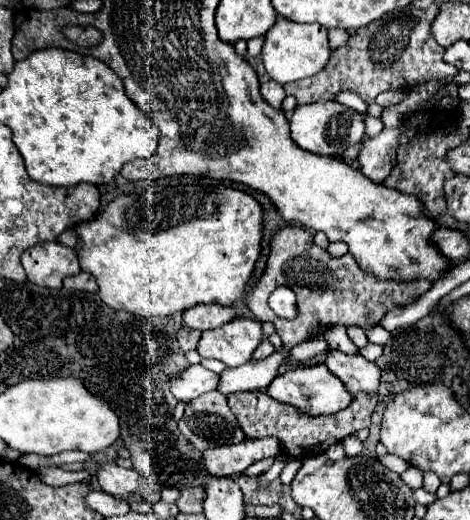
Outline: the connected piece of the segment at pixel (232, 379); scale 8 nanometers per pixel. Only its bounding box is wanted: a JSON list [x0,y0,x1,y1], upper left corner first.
[218,347,288,395]

